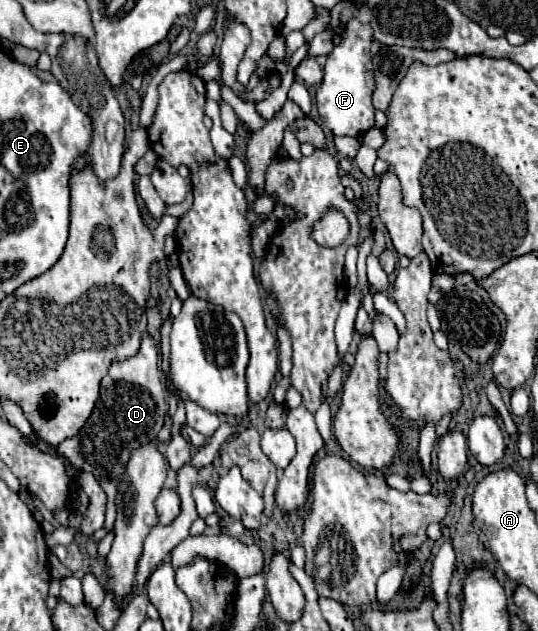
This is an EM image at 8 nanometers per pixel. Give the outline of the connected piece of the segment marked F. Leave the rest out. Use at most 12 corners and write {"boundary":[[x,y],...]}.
{"boundary":[[349,20],[315,102],[335,136],[375,122],[369,24]]}

